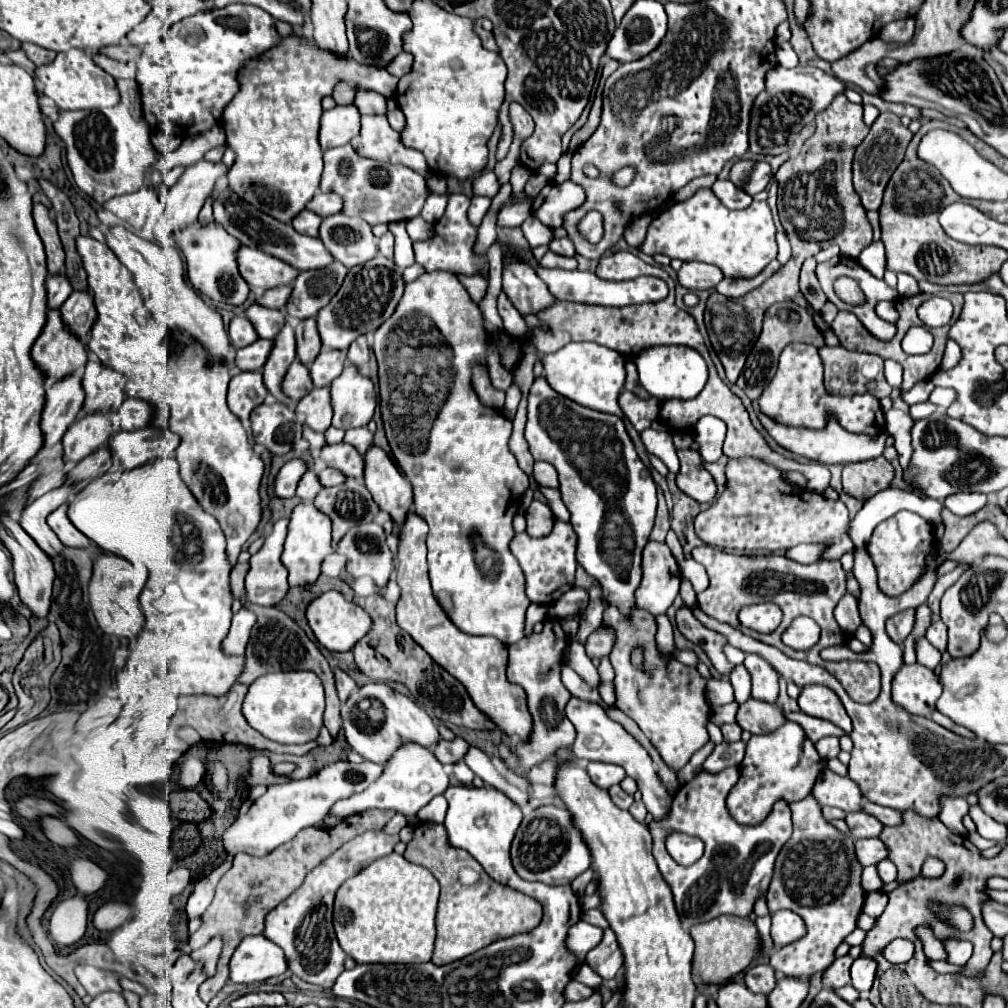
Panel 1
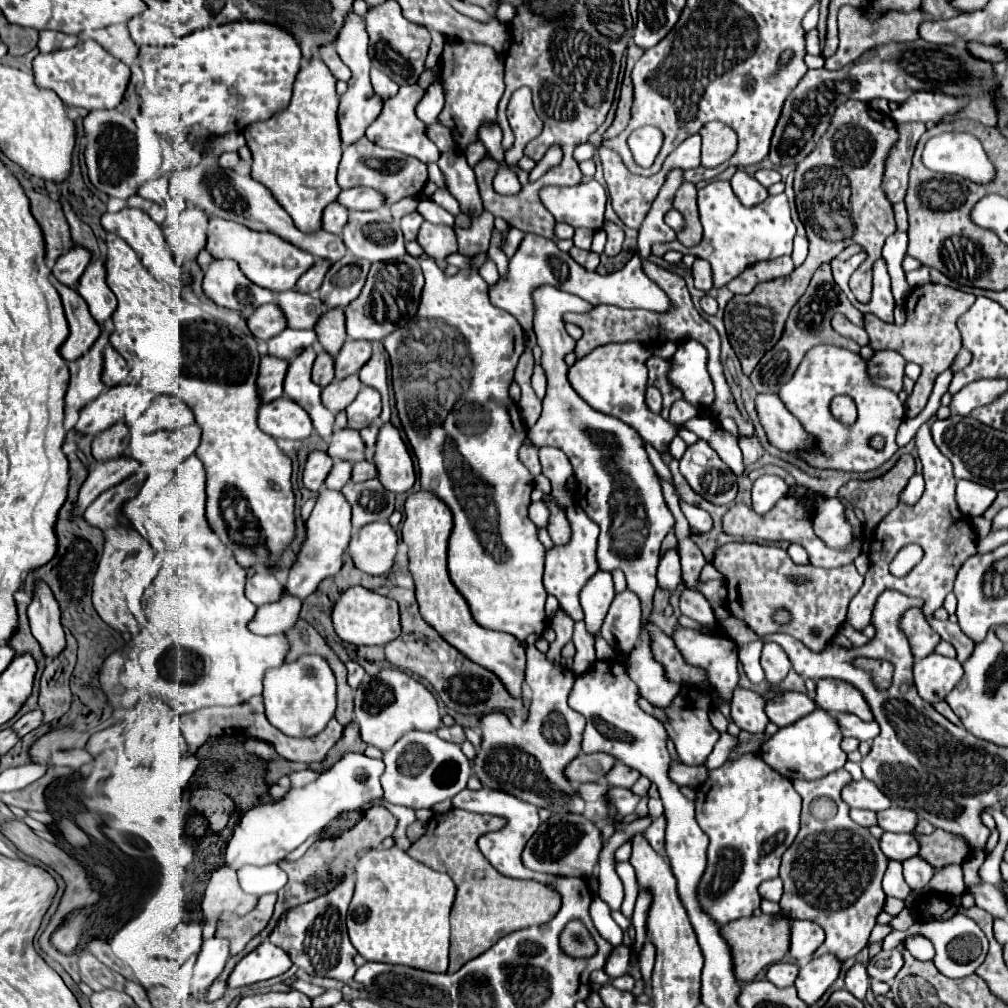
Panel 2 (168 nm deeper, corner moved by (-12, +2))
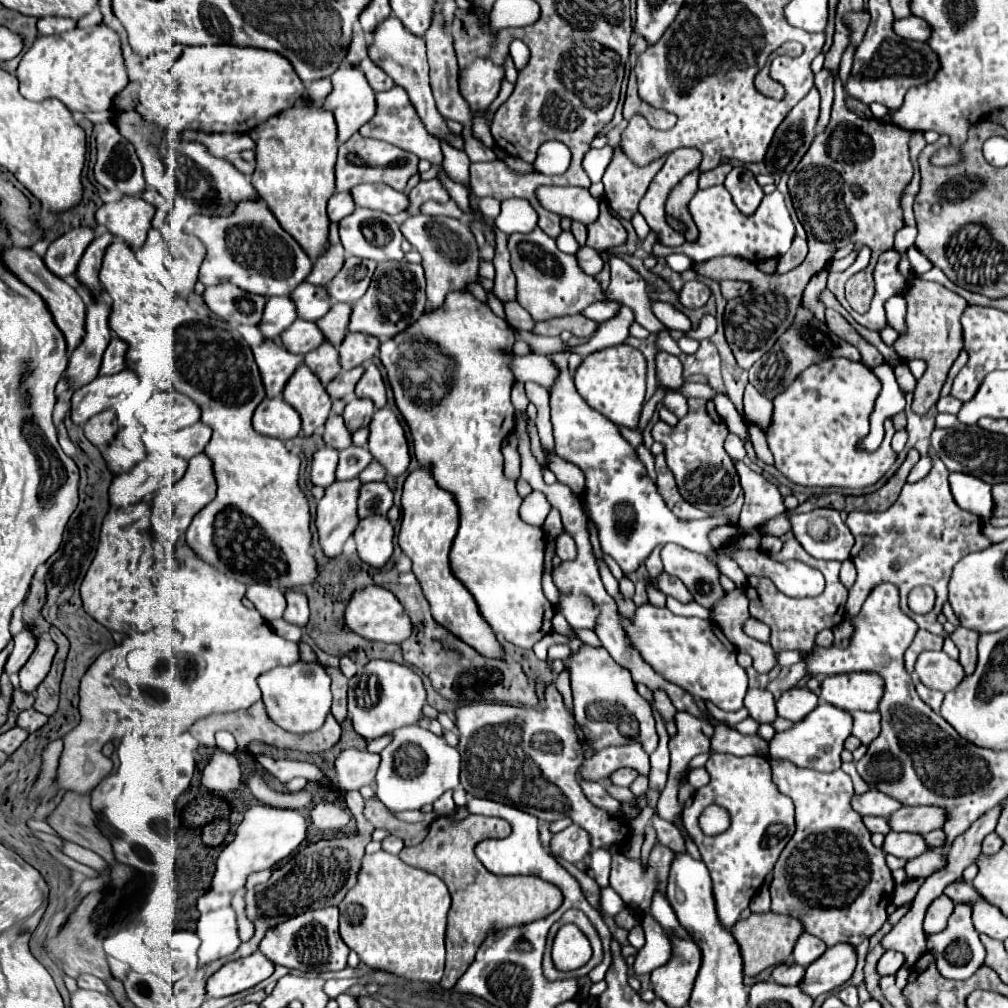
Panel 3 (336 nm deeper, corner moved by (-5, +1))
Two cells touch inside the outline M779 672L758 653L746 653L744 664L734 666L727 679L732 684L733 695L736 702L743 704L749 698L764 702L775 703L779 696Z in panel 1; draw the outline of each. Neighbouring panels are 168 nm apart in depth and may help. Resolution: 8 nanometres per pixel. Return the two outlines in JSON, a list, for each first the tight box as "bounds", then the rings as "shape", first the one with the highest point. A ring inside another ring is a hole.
[{"bounds":[744,653,779,703],"shape":[[[746,653],[744,667],[751,676],[751,698],[775,703],[779,696],[779,672],[758,653]]]},{"bounds":[727,664,751,704],"shape":[[[744,664],[734,666],[727,679],[732,684],[736,702],[743,704],[751,698],[751,676],[747,668],[744,667]]]}]

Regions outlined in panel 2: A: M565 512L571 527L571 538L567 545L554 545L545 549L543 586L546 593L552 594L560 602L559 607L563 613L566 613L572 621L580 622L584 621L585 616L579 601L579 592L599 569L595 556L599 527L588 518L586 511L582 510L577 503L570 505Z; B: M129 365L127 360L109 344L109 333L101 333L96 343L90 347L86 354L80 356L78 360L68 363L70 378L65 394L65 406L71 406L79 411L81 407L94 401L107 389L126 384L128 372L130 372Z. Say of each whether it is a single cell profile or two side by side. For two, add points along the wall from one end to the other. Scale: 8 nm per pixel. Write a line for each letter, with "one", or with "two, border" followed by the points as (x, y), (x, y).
A: one
B: two, border (108, 343), (102, 348), (100, 373), (101, 382), (106, 389)

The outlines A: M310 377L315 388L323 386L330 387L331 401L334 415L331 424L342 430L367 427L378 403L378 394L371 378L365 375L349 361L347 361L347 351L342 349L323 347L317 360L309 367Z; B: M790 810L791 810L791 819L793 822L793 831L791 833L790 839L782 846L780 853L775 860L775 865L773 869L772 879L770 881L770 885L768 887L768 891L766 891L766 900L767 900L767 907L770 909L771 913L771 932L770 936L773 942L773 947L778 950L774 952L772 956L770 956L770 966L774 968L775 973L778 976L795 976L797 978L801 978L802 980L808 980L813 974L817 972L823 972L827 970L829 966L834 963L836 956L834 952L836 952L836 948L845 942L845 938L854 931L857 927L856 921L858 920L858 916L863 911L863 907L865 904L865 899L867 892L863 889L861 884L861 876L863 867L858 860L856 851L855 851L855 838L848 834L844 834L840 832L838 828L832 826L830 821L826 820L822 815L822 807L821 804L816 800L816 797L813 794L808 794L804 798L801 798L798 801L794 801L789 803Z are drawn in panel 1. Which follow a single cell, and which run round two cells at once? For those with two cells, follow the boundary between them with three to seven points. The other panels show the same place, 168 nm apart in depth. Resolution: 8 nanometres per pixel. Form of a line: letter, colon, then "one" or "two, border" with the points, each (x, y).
A: two, border (346, 360), (341, 373), (328, 386)
B: two, border (771, 913), (782, 908), (793, 911), (803, 921), (806, 928), (801, 938), (778, 950)

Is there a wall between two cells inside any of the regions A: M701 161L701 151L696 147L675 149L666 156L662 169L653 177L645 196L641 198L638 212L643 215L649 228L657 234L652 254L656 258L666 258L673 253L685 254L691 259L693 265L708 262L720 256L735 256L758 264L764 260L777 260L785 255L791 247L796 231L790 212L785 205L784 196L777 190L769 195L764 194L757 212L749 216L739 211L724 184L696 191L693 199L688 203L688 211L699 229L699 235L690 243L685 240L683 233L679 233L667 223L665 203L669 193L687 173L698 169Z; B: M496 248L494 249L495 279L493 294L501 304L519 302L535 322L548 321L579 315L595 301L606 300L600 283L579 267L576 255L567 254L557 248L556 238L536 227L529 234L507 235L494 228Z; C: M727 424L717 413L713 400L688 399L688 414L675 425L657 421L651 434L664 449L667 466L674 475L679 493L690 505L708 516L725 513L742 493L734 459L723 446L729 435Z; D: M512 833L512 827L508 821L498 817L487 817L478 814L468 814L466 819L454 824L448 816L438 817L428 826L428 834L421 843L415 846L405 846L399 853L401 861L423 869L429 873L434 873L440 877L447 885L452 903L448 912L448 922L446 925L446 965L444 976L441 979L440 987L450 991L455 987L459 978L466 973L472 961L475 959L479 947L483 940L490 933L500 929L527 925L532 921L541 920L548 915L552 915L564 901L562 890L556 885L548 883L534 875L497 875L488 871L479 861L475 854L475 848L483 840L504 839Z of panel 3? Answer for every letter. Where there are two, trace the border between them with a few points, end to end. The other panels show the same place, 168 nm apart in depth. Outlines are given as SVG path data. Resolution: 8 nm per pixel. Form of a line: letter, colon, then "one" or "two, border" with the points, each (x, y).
A: two, border (657, 240), (673, 246), (685, 241)
B: two, border (508, 235), (506, 238), (506, 248), (509, 251), (510, 269), (515, 278), (516, 299)
C: one
D: one

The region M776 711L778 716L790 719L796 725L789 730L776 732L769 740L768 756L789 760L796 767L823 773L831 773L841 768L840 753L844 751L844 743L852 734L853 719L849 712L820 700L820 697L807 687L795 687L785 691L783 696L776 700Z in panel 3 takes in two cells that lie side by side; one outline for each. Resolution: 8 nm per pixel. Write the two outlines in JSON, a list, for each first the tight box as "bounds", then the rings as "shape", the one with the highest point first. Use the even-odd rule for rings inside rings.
[{"bounds":[776,687,820,724],"shape":[[[795,687],[785,691],[783,696],[776,700],[776,711],[778,716],[790,719],[797,724],[814,711],[819,703],[820,697],[809,688]]]},{"bounds":[768,700,853,773],"shape":[[[820,700],[817,708],[803,721],[798,721],[789,730],[776,732],[776,735],[769,740],[768,756],[773,759],[789,760],[796,767],[823,773],[838,771],[842,763],[840,753],[844,751],[844,743],[852,734],[852,724],[853,719],[849,712]]]}]

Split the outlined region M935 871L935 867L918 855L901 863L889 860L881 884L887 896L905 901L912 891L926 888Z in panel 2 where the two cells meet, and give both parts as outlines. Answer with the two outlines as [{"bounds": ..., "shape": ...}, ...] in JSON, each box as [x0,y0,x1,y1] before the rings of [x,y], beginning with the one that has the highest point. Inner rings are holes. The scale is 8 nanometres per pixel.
[{"bounds":[901,855,936,891],"shape":[[[918,855],[903,860],[901,864],[903,866],[903,878],[913,891],[926,888],[936,871],[935,867],[923,861],[923,858],[919,858]]]},{"bounds":[882,860,913,900],"shape":[[[889,860],[882,879],[884,893],[900,900],[906,900],[913,891],[903,878],[903,866],[900,862]]]}]

